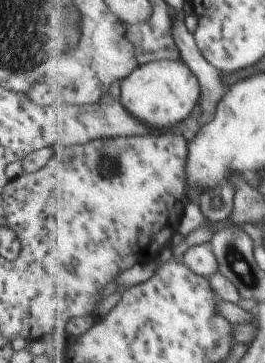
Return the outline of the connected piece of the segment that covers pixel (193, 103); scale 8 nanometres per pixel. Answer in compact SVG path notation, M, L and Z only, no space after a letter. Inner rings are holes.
M166 59L139 67L122 81L122 102L140 119L161 127L175 127L190 119L201 105L202 85L194 69L182 61Z

